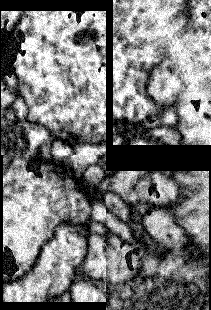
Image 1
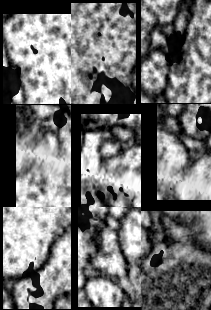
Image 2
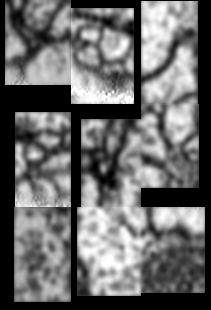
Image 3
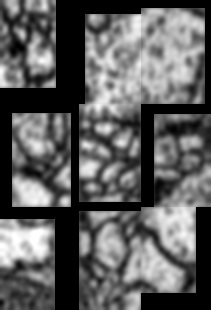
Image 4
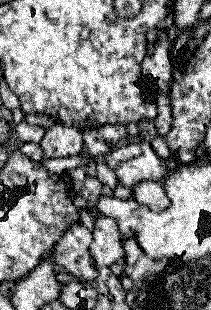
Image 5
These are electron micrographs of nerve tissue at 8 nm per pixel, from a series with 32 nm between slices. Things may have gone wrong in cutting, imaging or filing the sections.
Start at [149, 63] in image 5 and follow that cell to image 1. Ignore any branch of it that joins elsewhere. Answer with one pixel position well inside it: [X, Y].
[165, 80]

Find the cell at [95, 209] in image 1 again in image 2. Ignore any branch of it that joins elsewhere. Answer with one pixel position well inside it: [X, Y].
[117, 209]

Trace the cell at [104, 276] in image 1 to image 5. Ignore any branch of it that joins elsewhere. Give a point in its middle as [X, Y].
[73, 254]

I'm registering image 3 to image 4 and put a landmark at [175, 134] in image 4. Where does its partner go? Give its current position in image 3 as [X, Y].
[102, 27]

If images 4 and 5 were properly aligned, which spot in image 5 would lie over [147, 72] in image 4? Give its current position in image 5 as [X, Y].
[57, 64]

